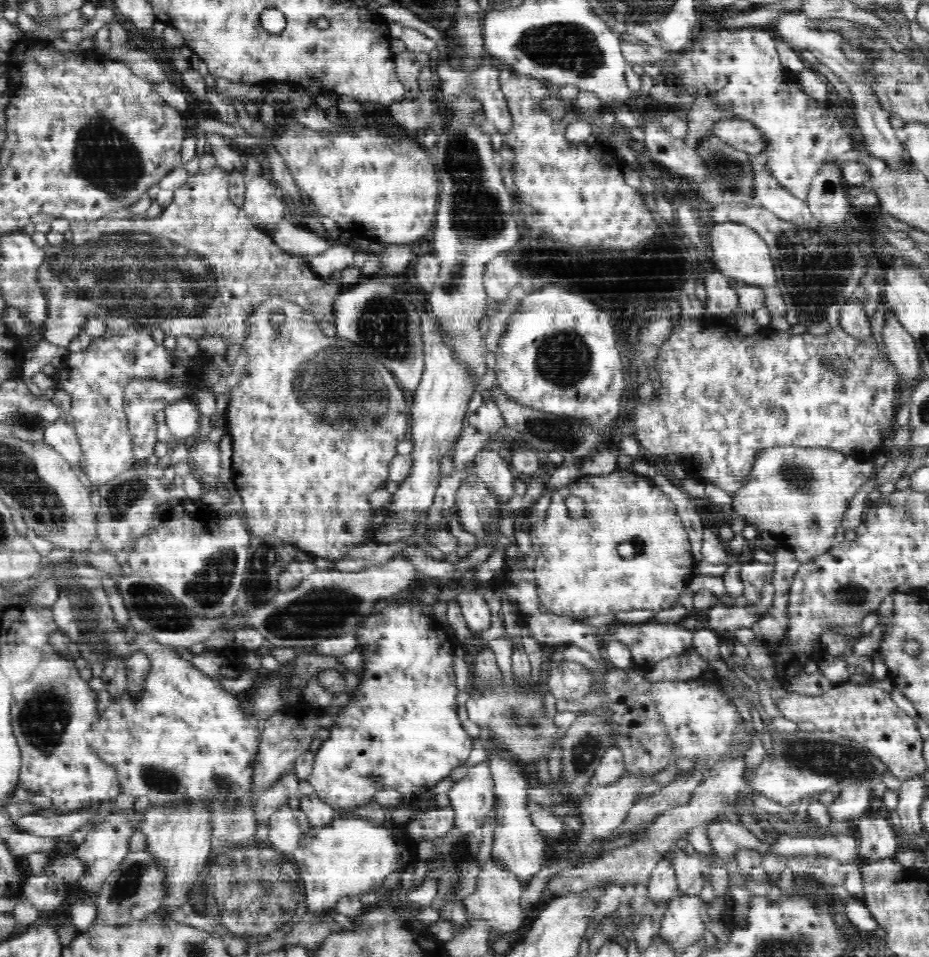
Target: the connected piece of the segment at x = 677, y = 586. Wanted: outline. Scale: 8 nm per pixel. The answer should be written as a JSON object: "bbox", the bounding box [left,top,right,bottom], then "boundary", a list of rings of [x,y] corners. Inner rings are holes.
{"bbox":[527,469,696,618],"boundary":[[[618,469],[612,472],[612,474],[606,474],[606,476],[588,476],[586,474],[582,477],[579,476],[574,482],[567,484],[564,488],[557,489],[552,493],[550,506],[546,511],[546,516],[542,524],[546,524],[546,526],[534,524],[532,528],[527,527],[534,552],[536,553],[536,574],[534,574],[534,578],[536,578],[536,586],[538,586],[537,595],[539,601],[542,602],[543,608],[548,609],[558,616],[583,618],[629,610],[653,610],[657,613],[660,610],[664,610],[664,608],[676,606],[680,594],[684,592],[684,588],[694,578],[694,566],[696,566],[696,562],[694,562],[694,558],[690,554],[690,542],[688,542],[688,536],[686,536],[687,533],[684,530],[684,526],[682,526],[680,516],[676,513],[674,503],[650,478],[630,472],[630,470]],[[570,496],[578,496],[578,498],[584,501],[585,514],[582,519],[576,520],[570,517],[565,505],[566,500]]]}

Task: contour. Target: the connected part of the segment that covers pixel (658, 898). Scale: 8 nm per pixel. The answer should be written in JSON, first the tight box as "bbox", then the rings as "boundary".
{"bbox":[647,855,679,903],"boundary":[[[664,855],[657,862],[647,890],[654,903],[666,903],[676,896],[679,887],[677,886],[675,869],[670,857]]]}

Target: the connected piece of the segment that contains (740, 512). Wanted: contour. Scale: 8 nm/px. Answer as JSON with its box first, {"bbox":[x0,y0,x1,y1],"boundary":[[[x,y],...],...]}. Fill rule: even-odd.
{"bbox":[732,447,877,564],"boundary":[[[772,447],[758,458],[750,486],[746,486],[738,498],[732,496],[732,510],[736,516],[742,516],[746,525],[769,532],[778,548],[794,553],[799,564],[810,564],[834,548],[836,530],[841,526],[850,500],[866,486],[876,467],[877,462],[850,458],[832,449]]]}

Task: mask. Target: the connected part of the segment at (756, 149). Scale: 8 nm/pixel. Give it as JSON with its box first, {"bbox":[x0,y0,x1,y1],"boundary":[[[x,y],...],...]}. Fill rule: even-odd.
{"bbox":[709,118,767,154],"boundary":[[[736,118],[719,120],[714,122],[709,134],[748,154],[760,154],[767,147],[767,140],[763,134],[747,120]]]}

